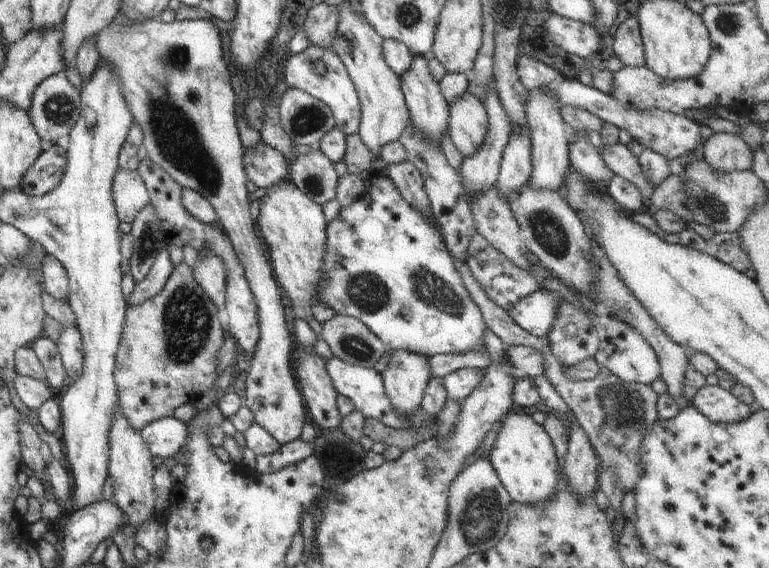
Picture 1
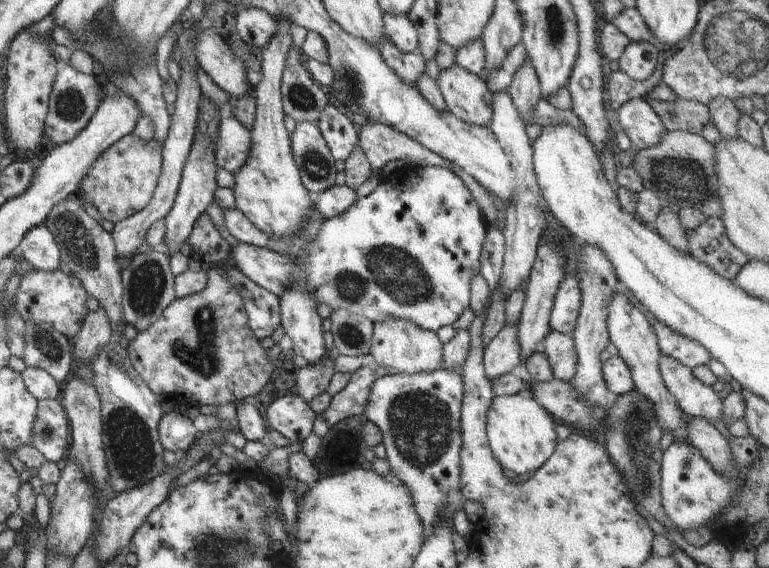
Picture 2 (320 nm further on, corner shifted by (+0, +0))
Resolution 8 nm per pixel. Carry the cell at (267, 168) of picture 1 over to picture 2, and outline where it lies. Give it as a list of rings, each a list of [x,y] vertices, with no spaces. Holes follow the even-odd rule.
[[[225,114],[219,122],[215,146],[215,163],[232,174],[246,162],[251,149],[251,131],[246,130],[236,118]]]

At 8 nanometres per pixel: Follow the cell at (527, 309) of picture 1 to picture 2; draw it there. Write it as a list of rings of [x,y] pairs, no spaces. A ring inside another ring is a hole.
[[[566,274],[554,299],[549,322],[552,331],[572,336],[581,307],[581,294],[579,278]]]

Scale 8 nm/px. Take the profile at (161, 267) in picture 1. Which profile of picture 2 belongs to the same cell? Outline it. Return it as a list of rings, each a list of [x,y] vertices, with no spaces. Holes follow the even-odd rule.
[[[204,94],[199,102],[198,122],[190,152],[186,157],[182,178],[179,184],[178,194],[175,198],[172,210],[165,216],[165,245],[168,256],[179,251],[180,245],[190,236],[194,223],[205,212],[208,205],[214,202],[214,191],[218,187],[216,183],[217,164],[215,163],[215,146],[217,145],[217,132],[219,122],[226,112],[218,107]]]

